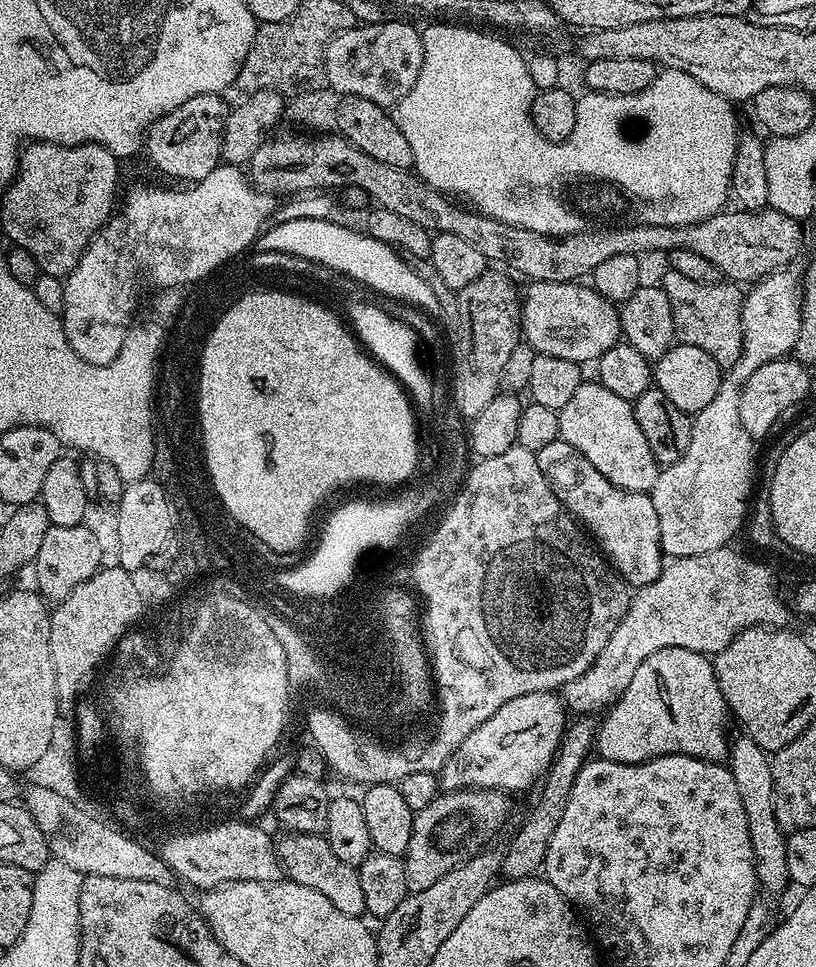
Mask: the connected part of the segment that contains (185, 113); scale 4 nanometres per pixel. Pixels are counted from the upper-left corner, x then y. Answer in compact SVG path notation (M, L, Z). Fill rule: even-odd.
M211 92L198 94L198 98L190 98L190 102L182 102L170 114L158 118L146 133L146 152L148 160L164 176L177 176L180 182L195 182L206 178L213 170L220 167L220 151L224 145L224 121L230 111L229 105L224 105L223 95Z

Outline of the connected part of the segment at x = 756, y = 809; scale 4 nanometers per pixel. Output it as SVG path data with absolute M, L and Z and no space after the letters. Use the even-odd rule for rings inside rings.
M746 734L731 741L726 757L726 767L734 774L734 782L738 786L738 794L742 798L742 810L746 810L746 822L750 830L750 846L756 859L756 883L768 892L780 892L789 887L790 881L786 870L785 829L780 827L774 814L774 774L769 753L765 752L754 738Z

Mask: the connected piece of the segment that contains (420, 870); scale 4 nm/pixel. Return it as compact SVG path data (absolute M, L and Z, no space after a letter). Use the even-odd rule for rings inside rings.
M463 788L457 792L441 791L433 798L425 809L417 811L412 818L412 833L407 854L402 858L406 870L406 882L409 892L426 890L426 886L434 886L442 874L460 868L465 862L481 851L480 840L488 840L508 820L512 812L509 793L494 788Z

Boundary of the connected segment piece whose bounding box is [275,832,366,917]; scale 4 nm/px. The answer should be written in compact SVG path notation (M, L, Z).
M288 832L281 840L275 841L276 857L280 860L283 875L289 880L298 882L298 886L310 886L318 894L330 898L338 910L347 916L363 917L366 913L366 898L362 894L362 882L359 871L351 868L342 858L336 857L328 839L323 834L302 834Z

